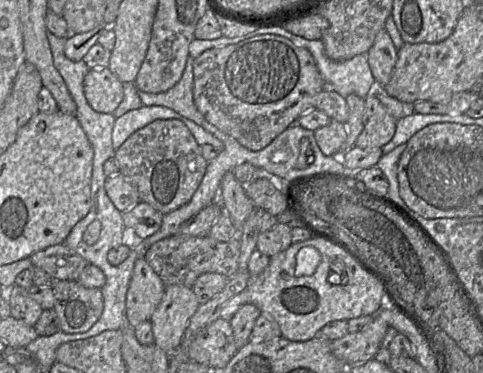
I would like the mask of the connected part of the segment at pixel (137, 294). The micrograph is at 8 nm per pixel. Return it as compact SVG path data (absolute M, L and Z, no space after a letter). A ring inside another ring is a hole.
M143 256L137 258L126 296L127 323L135 328L142 321L150 320L156 307L159 305L164 296L165 289L166 285L147 263L145 258Z

